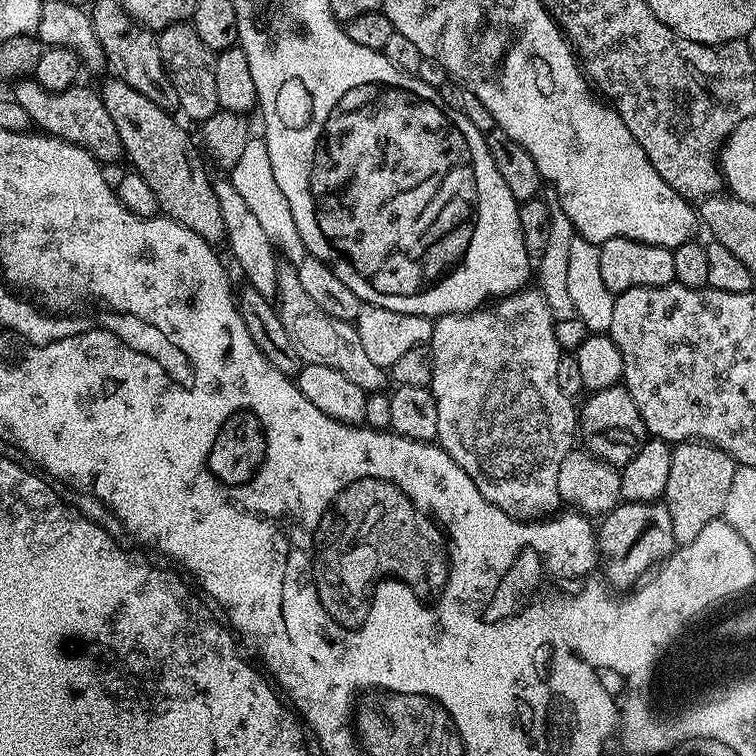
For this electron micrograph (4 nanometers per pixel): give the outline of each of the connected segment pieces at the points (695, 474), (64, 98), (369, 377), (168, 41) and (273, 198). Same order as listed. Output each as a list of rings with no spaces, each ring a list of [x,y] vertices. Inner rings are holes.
[[[686,440],[673,447],[670,478],[666,478],[662,502],[670,510],[670,523],[674,525],[677,545],[692,542],[707,523],[723,517],[726,498],[730,494],[730,482],[734,482],[737,467],[730,454],[703,440]]]
[[[25,78],[15,81],[13,92],[10,92],[11,99],[18,102],[18,106],[22,106],[22,110],[26,110],[26,114],[30,114],[33,125],[41,133],[49,136],[57,136],[59,140],[65,140],[71,144],[77,144],[95,158],[99,160],[101,165],[117,163],[124,156],[124,147],[122,146],[122,138],[118,138],[118,129],[115,128],[110,114],[106,114],[106,106],[102,102],[99,91],[93,88],[80,88],[81,86],[73,86],[62,90],[61,92],[48,92],[34,78]]]
[[[295,267],[280,268],[274,303],[279,311],[282,326],[286,326],[286,334],[290,334],[290,342],[294,342],[294,350],[298,350],[304,364],[330,366],[338,370],[338,374],[346,374],[346,378],[350,378],[350,382],[354,382],[354,386],[358,386],[363,392],[371,394],[385,391],[384,383],[389,383],[389,373],[370,362],[366,349],[362,347],[362,338],[358,338],[355,323],[330,318],[330,314],[318,310],[318,306],[314,306],[314,301],[310,299],[310,294],[302,290],[302,282],[298,282]]]
[[[191,23],[171,24],[158,32],[158,50],[162,54],[162,62],[166,74],[174,82],[174,90],[178,90],[178,108],[190,119],[203,122],[221,109],[218,102],[218,85],[214,83],[214,66],[216,56],[198,38]]]
[[[250,138],[246,142],[246,150],[240,155],[238,162],[230,170],[233,186],[242,194],[246,206],[258,218],[262,230],[266,230],[266,238],[274,245],[277,253],[284,256],[289,265],[295,266],[306,259],[302,234],[298,234],[298,226],[294,226],[294,214],[290,214],[290,202],[282,194],[278,182],[274,179],[274,170],[270,166],[270,150],[266,150],[263,138]]]

